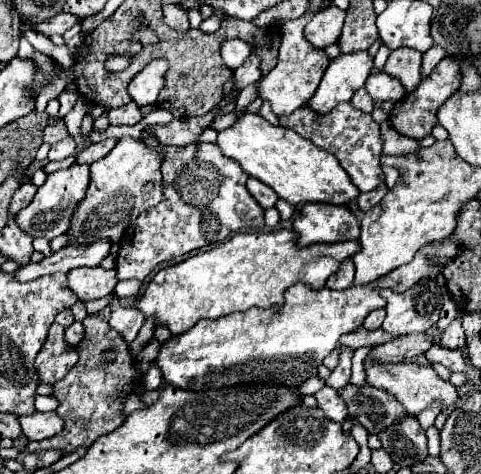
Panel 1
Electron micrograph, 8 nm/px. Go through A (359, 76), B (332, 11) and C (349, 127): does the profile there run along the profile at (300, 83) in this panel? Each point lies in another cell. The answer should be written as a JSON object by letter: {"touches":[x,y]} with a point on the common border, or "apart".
{"A":{"touches":[319,82]},"B":{"touches":[305,37]},"C":{"touches":[293,110]}}

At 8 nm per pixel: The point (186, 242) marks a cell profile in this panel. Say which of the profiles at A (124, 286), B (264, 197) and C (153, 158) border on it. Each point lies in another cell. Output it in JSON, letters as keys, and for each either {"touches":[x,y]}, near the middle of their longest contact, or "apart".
{"A":{"touches":[130,278]},"B":{"touches":[252,195]},"C":{"touches":[161,186]}}

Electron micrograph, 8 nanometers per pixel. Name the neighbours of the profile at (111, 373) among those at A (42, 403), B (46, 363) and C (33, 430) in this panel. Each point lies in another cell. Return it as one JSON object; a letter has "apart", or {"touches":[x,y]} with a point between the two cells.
{"A":{"touches":[57,401]},"B":{"touches":[71,368]},"C":{"touches":[56,433]}}

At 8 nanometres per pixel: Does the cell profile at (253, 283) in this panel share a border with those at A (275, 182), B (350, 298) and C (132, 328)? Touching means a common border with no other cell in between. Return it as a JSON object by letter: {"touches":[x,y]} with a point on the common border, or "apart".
{"A":"apart","B":{"touches":[253,306]},"C":{"touches":[140,310]}}

